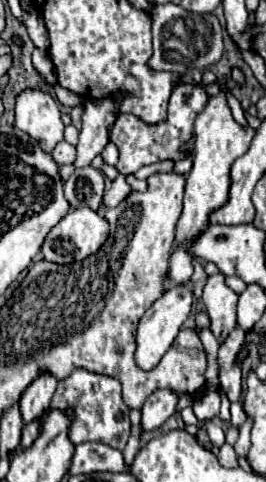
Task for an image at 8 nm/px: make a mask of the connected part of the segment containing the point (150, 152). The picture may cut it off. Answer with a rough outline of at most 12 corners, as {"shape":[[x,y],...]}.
{"shape":[[176,83],[166,121],[150,125],[118,115],[110,141],[116,169],[132,175],[144,165],[192,153],[194,119],[208,93]]}

